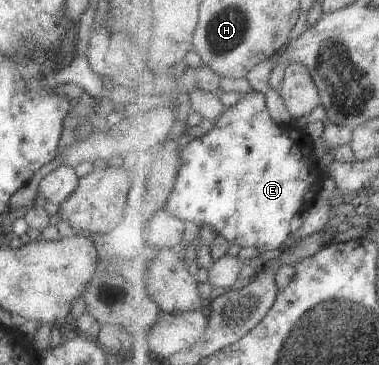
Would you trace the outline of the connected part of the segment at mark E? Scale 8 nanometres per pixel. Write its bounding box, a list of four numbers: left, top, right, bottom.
[162,91,325,252]

